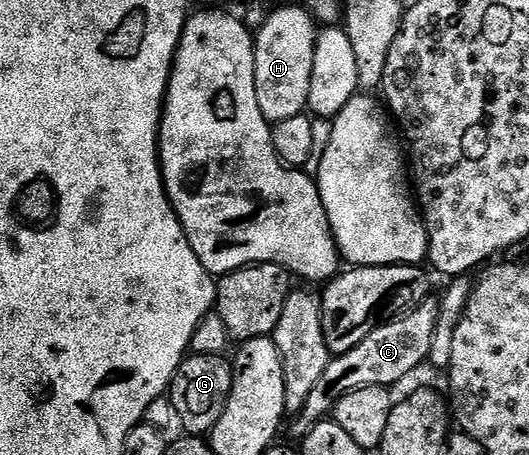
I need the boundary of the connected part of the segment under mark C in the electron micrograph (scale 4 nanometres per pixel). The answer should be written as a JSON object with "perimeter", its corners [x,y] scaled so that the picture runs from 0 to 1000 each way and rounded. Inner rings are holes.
{"perimeter":[[[811,653],[800,666],[766,684],[762,692],[720,708],[682,754],[669,758],[669,767],[628,787],[616,802],[616,820],[609,820],[609,829],[601,829],[594,844],[565,914],[550,923],[554,952],[561,960],[573,960],[595,930],[618,923],[637,881],[654,864],[679,851],[735,853],[775,811],[807,791],[813,758],[820,749],[820,714],[828,714],[830,686],[830,664]]]}

